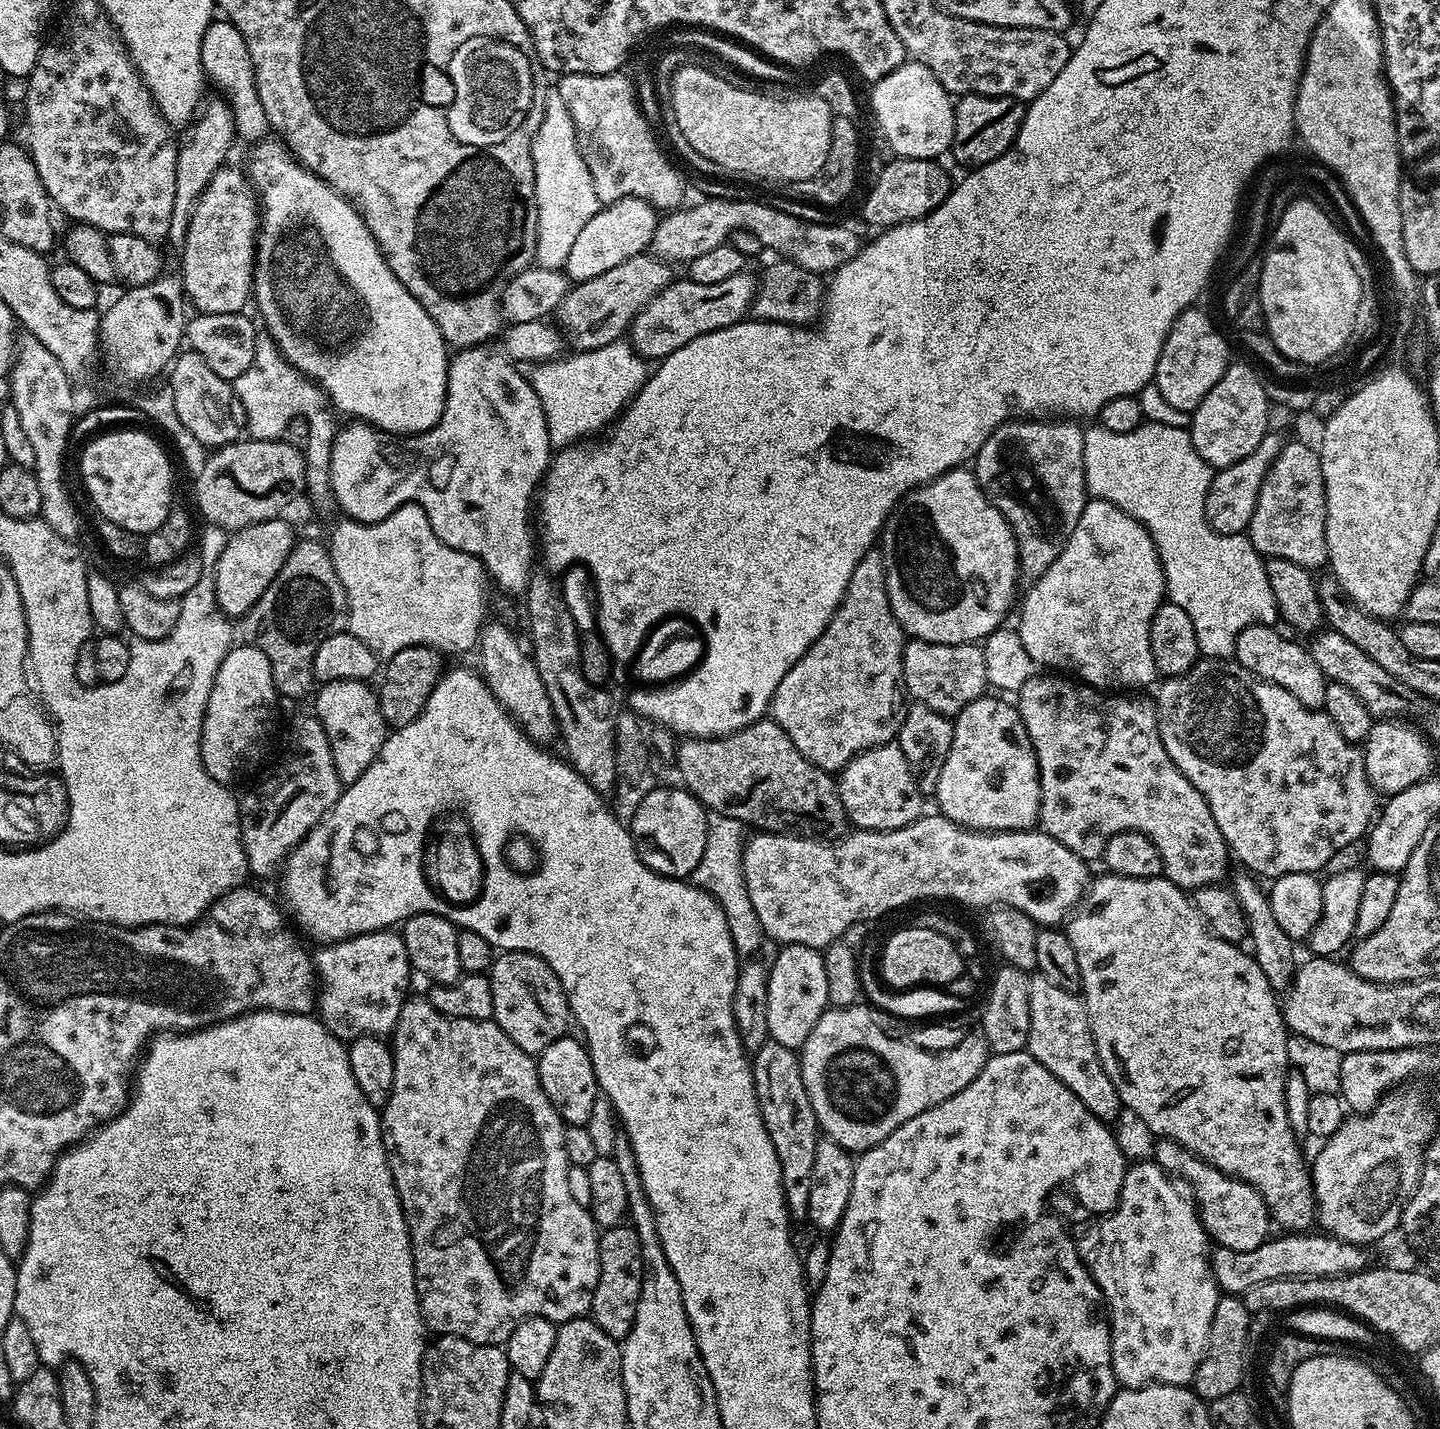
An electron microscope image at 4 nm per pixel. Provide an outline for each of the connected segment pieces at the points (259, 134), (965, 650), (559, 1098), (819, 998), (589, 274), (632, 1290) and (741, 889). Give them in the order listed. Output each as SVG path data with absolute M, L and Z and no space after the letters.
M218 18L209 24L202 38L202 64L205 77L229 96L227 99L235 120L237 137L248 144L265 139L270 129L261 99L258 98L253 62L241 32L227 19Z
M915 638L904 645L902 654L904 691L917 704L930 706L938 714L954 718L970 702L985 695L989 682L986 672L986 658L979 643L935 644Z
M566 1034L552 1042L550 1046L546 1046L546 1050L538 1053L536 1069L546 1098L550 1098L550 1102L556 1108L556 1113L560 1115L565 1125L587 1125L592 1111L596 1108L598 1085L587 1047L575 1035L573 1036Z
M786 944L779 949L768 969L768 997L766 998L766 1026L768 1035L774 1042L782 1042L782 1046L804 1047L806 1038L810 1038L810 1030L822 1018L829 1007L826 994L826 966L821 949L810 946Z
M633 196L601 207L600 212L582 226L582 234L574 238L574 247L562 269L564 275L572 282L589 280L598 274L606 274L606 270L614 270L614 266L626 262L626 258L641 255L655 238L657 221L657 209Z
M631 1226L603 1229L600 1232L600 1273L590 1316L611 1340L624 1341L634 1326L634 1314L638 1306L638 1294L642 1290L643 1273L640 1239Z
M717 812L711 813L706 830L706 850L702 850L702 862L692 871L691 883L704 892L709 892L722 906L728 919L732 941L741 957L751 957L765 939L760 929L758 918L754 914L754 906L750 906L750 894L746 890L744 871L742 870L742 854L746 839L745 825L734 818L726 818Z

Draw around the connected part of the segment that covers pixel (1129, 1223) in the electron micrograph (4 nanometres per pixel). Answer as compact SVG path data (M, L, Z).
M1149 1158L1133 1163L1124 1173L1120 1200L1111 1212L1101 1215L1097 1224L1092 1224L1084 1232L1084 1237L1078 1240L1080 1261L1083 1262L1088 1272L1099 1286L1100 1293L1104 1296L1108 1324L1112 1328L1112 1369L1116 1375L1117 1385L1126 1388L1143 1388L1145 1384L1179 1384L1191 1385L1196 1377L1196 1371L1200 1360L1204 1357L1204 1351L1208 1349L1210 1338L1210 1326L1214 1322L1214 1310L1221 1298L1221 1291L1216 1287L1216 1281L1212 1278L1210 1267L1210 1237L1204 1229L1204 1223L1200 1220L1200 1213L1191 1195L1180 1193L1181 1185L1163 1168L1159 1168L1155 1160Z

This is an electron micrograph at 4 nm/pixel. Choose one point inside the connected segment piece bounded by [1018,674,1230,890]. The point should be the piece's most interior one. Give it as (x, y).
(1103, 770)

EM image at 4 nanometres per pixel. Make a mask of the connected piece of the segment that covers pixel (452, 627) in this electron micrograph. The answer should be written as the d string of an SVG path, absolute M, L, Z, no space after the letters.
M404 504L384 520L373 524L340 518L332 528L332 542L328 548L348 599L347 631L352 632L358 642L366 642L381 661L386 662L400 650L419 644L435 648L441 654L471 653L477 647L485 619L482 610L486 581L484 566L470 554L446 546L438 534L434 534L430 518L420 505Z

